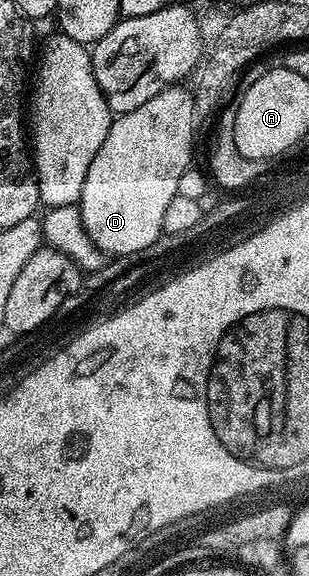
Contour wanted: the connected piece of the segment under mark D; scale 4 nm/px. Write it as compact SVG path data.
M183 84L165 87L157 92L157 96L153 96L153 100L145 100L141 108L133 108L133 112L120 114L112 121L109 136L105 136L105 144L101 144L97 156L93 156L93 164L89 164L89 172L77 203L85 232L89 232L89 240L97 244L104 256L136 254L159 239L163 233L165 208L169 208L169 200L173 200L177 194L181 172L192 165L191 145L195 138L197 131L193 128L193 98L190 89Z

